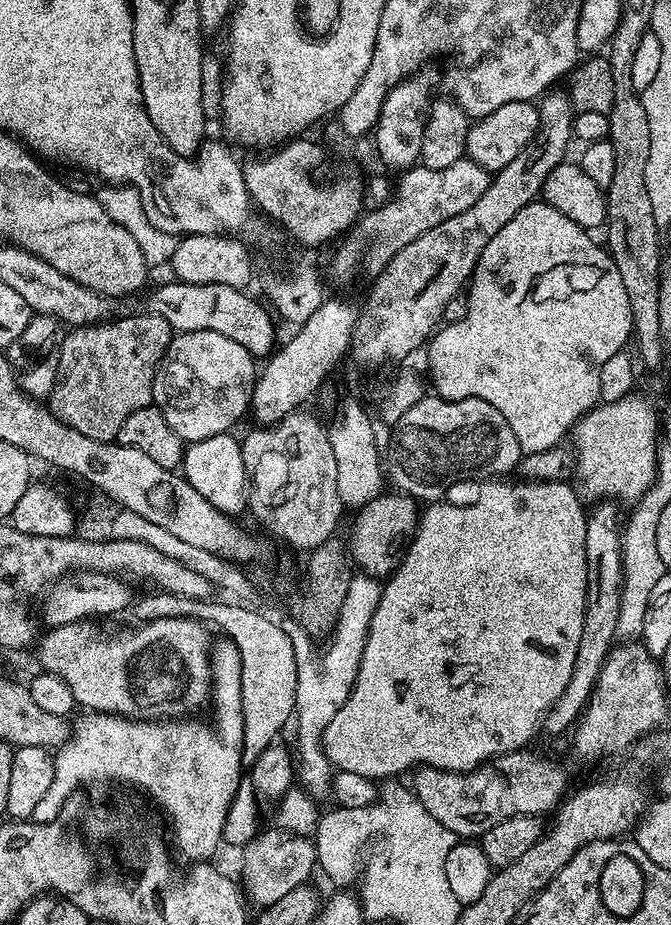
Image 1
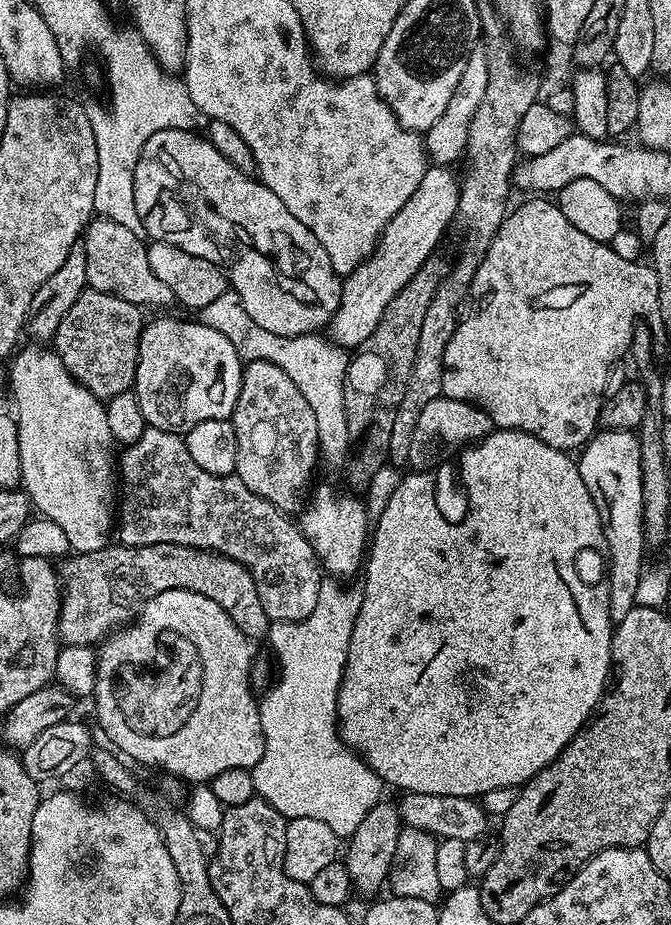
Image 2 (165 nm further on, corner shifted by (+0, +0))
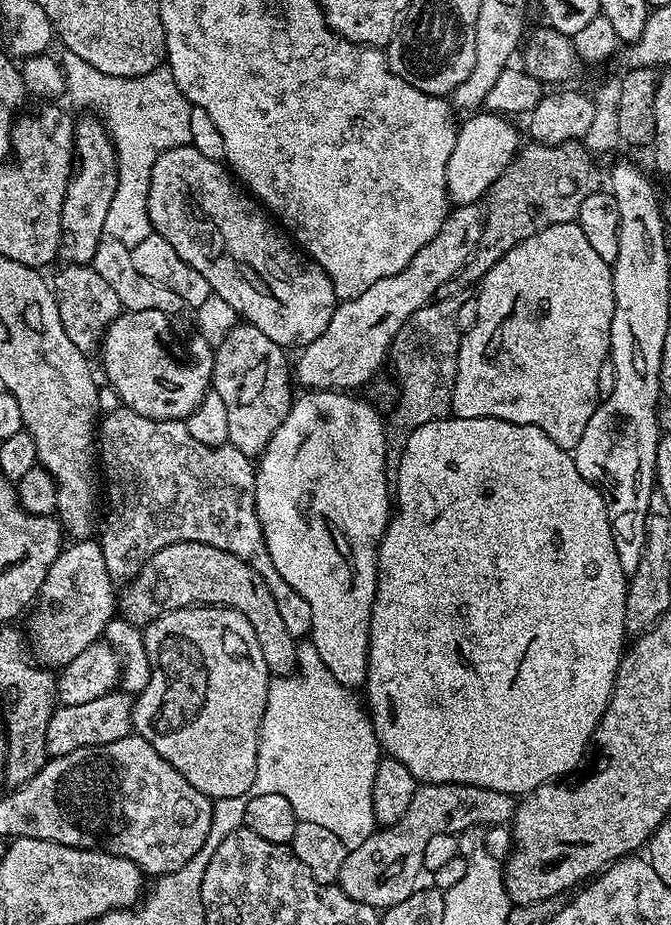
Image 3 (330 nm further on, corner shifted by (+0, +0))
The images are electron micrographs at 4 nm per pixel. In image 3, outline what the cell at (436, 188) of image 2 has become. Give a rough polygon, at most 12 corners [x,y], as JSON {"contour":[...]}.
{"contour":[[480,110],[456,129],[446,166],[453,205],[483,201],[522,139]]}

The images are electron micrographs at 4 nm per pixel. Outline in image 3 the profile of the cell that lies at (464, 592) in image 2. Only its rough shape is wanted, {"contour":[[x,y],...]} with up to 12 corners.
{"contour":[[533,424],[407,433],[366,711],[420,784],[575,773],[626,651]]}

